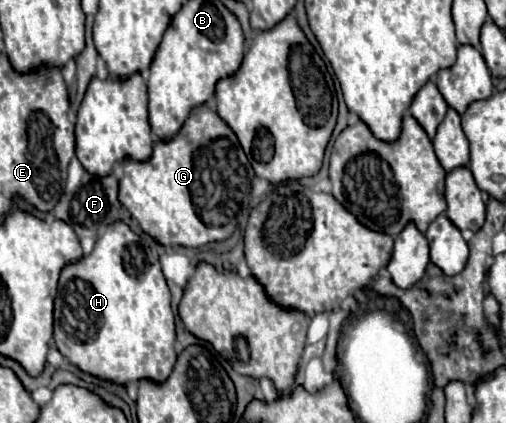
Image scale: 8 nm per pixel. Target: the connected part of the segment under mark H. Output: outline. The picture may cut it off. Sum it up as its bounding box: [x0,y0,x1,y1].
[55,222,177,386]

